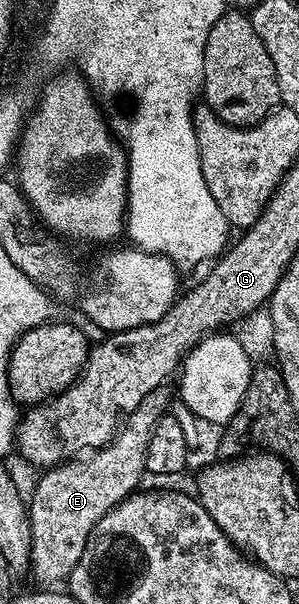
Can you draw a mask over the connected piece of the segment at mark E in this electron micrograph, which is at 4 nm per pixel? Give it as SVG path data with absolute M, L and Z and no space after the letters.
M165 390L148 393L132 414L125 416L120 430L105 447L97 448L85 457L55 465L45 472L46 476L28 495L30 518L30 565L35 584L58 585L69 580L72 569L80 561L88 545L94 526L117 503L123 503L129 495L139 490L138 482L147 474L146 450L150 430L161 419L168 407Z

